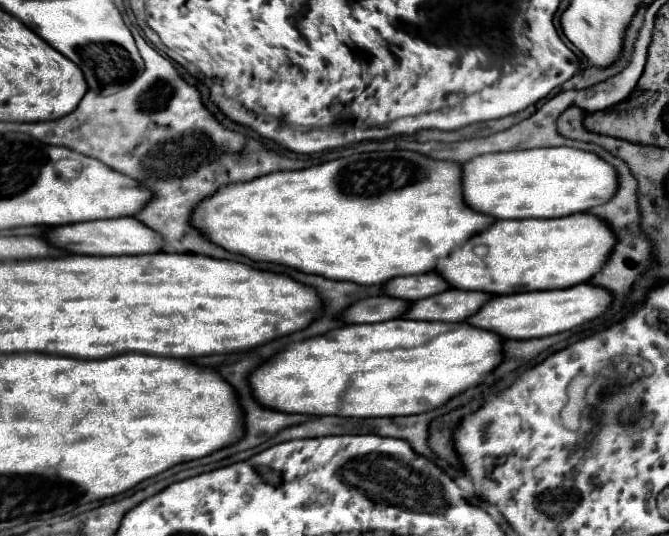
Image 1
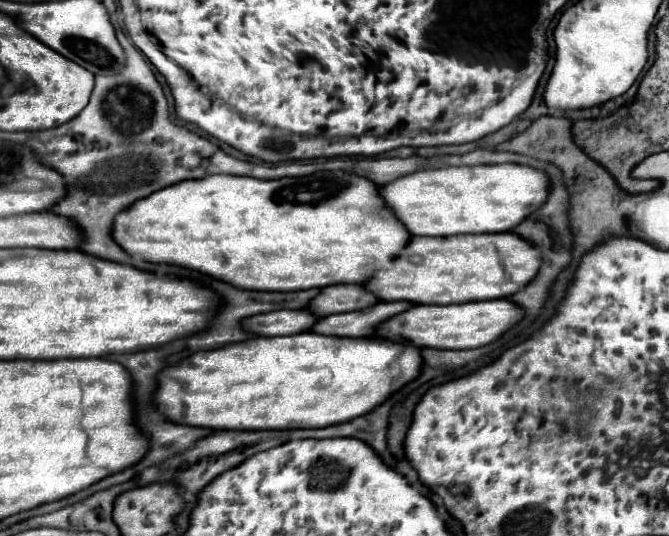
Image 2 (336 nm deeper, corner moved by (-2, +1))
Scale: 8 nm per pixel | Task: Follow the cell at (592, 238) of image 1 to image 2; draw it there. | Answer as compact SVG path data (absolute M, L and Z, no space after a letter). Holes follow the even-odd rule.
M515 232L507 234L459 234L459 236L447 236L447 238L413 238L403 254L391 262L391 266L385 266L367 282L369 286L375 286L379 294L383 294L383 300L409 300L419 304L463 304L473 300L495 300L495 298L509 298L515 292L519 292L523 286L527 286L537 274L543 258L535 244L523 240Z

